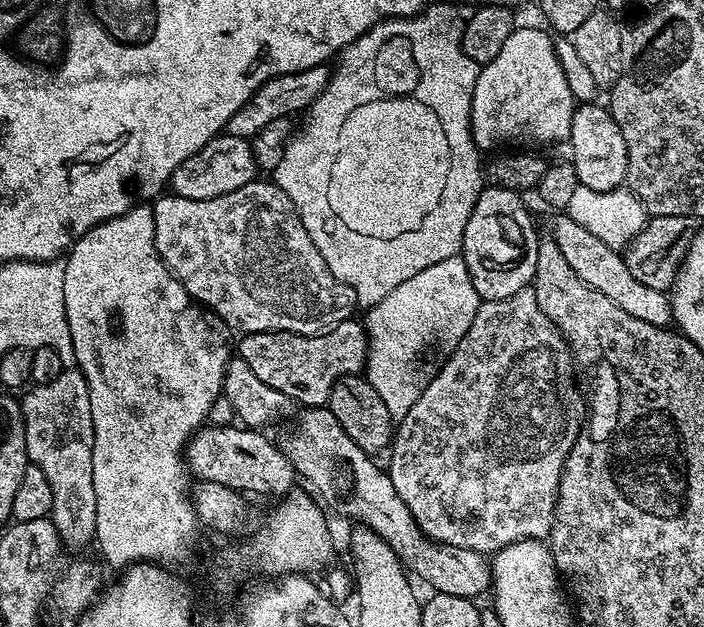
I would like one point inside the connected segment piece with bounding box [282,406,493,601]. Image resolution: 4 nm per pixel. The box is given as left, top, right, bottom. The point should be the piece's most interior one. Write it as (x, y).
(347, 479)

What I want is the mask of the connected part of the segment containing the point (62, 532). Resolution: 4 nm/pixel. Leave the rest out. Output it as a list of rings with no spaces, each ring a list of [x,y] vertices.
[[[65,370],[49,384],[29,387],[24,394],[20,409],[24,415],[26,450],[29,461],[46,474],[46,482],[50,482],[50,490],[54,493],[50,519],[67,547],[69,544],[72,548],[84,548],[96,540],[98,522],[98,498],[94,488],[94,418],[88,383],[79,370]]]

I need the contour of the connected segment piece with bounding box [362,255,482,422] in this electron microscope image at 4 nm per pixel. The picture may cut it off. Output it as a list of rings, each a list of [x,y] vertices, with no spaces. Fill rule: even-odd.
[[[463,255],[445,258],[442,262],[434,262],[434,266],[426,266],[414,274],[406,282],[394,286],[382,302],[367,309],[362,323],[368,333],[368,363],[366,365],[366,378],[374,390],[378,390],[378,398],[386,402],[386,410],[390,410],[393,421],[399,422],[410,414],[410,406],[418,402],[422,390],[428,385],[430,371],[424,361],[428,348],[444,348],[451,350],[458,346],[458,342],[470,330],[470,322],[474,322],[474,314],[478,314],[481,306],[478,290],[474,290],[474,282],[470,278],[470,270],[466,266]]]

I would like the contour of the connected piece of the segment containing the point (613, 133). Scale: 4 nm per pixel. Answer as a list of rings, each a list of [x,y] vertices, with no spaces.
[[[584,102],[579,105],[572,119],[570,134],[568,140],[572,144],[572,153],[570,159],[572,165],[576,168],[576,173],[580,179],[580,184],[590,190],[602,190],[609,192],[615,188],[621,187],[626,181],[626,141],[622,138],[622,130],[618,130],[618,122],[614,122],[611,111],[603,103],[592,104],[596,102]]]

